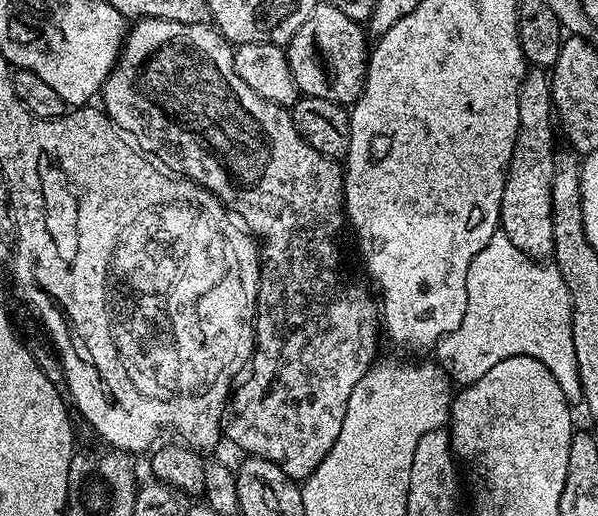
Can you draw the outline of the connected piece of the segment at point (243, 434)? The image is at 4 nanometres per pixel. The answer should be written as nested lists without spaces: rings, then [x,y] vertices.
[[[140,18],[128,29],[127,37],[123,40],[123,49],[119,51],[119,59],[115,61],[115,67],[109,72],[107,79],[103,81],[101,109],[120,132],[134,139],[140,151],[158,160],[172,175],[182,176],[199,186],[204,186],[210,194],[217,195],[232,215],[257,239],[259,287],[255,305],[255,351],[251,354],[249,369],[246,371],[247,379],[243,383],[240,381],[234,387],[229,399],[223,434],[226,441],[228,438],[233,445],[240,446],[244,450],[242,452],[244,455],[269,460],[277,464],[277,468],[281,468],[285,476],[306,480],[318,468],[321,460],[329,456],[329,448],[333,448],[337,436],[341,436],[341,424],[345,424],[345,408],[349,404],[349,396],[353,396],[353,388],[359,383],[361,376],[365,376],[372,366],[376,365],[375,353],[379,350],[379,334],[381,338],[381,306],[374,293],[371,295],[359,282],[350,282],[349,279],[343,278],[342,272],[339,271],[339,246],[335,241],[338,240],[343,226],[345,230],[344,167],[336,159],[317,152],[317,148],[313,148],[305,141],[301,132],[297,132],[288,107],[278,106],[257,96],[257,92],[253,92],[253,88],[249,88],[249,84],[245,84],[241,76],[237,76],[233,64],[234,55],[234,49],[214,25],[202,22],[181,24],[160,18]]]

